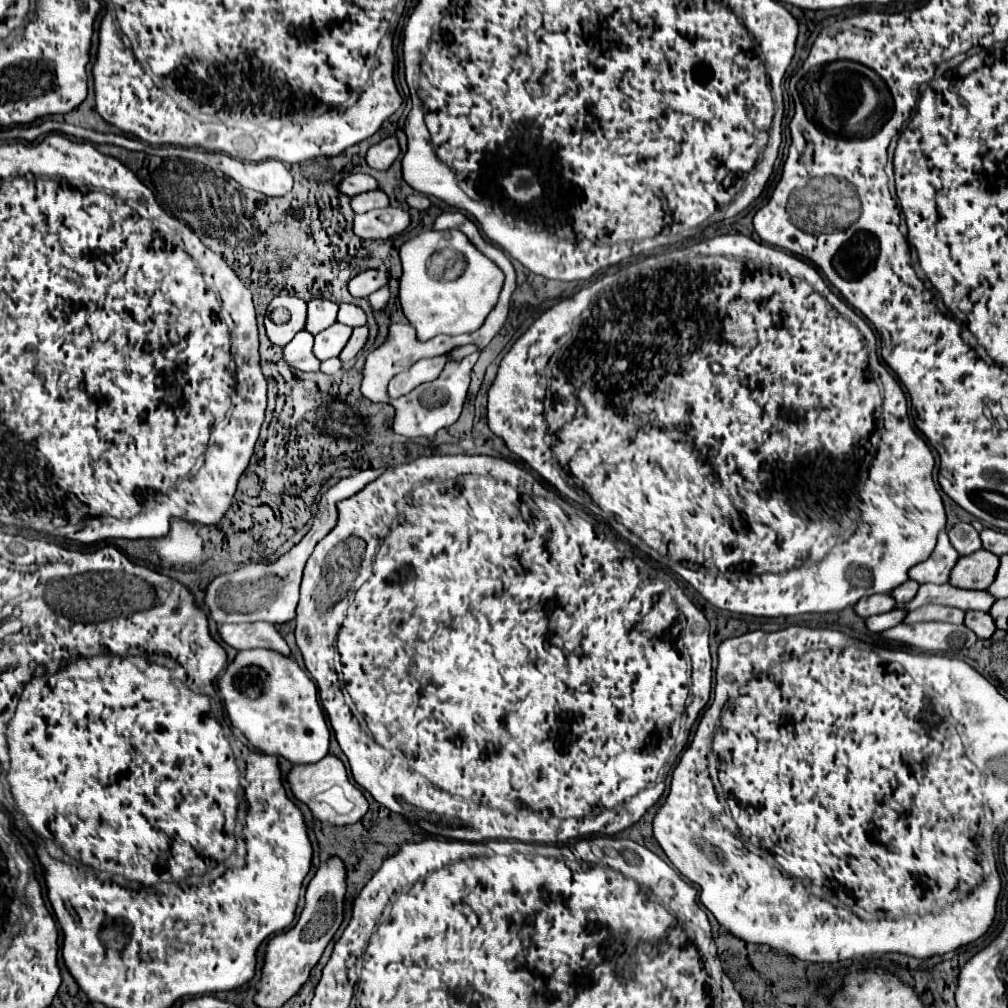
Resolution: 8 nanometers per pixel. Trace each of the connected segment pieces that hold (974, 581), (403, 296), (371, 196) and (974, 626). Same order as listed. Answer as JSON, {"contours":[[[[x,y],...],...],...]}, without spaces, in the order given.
{"contours":[[[[979,549],[973,555],[959,557],[957,565],[951,571],[949,585],[959,589],[985,591],[995,581],[997,567],[999,567],[999,557],[985,549]]],[[[423,231],[417,237],[407,239],[399,247],[403,275],[399,281],[399,303],[407,321],[415,327],[417,339],[433,339],[435,335],[463,335],[477,331],[491,309],[497,303],[499,291],[503,287],[501,269],[485,259],[471,243],[461,235],[461,231]]],[[[379,189],[365,191],[365,193],[359,193],[359,195],[351,197],[351,209],[355,213],[367,213],[371,209],[379,209],[379,207],[387,207],[387,205],[389,205],[389,199]]],[[[965,611],[965,625],[979,637],[989,639],[995,633],[995,623],[985,611]]]]}

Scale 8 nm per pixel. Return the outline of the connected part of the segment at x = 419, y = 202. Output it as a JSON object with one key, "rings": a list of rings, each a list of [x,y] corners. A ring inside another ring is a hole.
{"rings":[[[415,193],[415,195],[411,195],[411,197],[407,197],[407,205],[411,207],[411,209],[417,209],[417,211],[423,211],[423,209],[429,209],[429,199],[425,197],[425,195],[419,195],[419,193]]]}

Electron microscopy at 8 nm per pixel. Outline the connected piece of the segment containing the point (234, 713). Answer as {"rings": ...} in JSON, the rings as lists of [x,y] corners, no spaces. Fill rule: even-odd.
{"rings":[[[273,649],[239,651],[217,677],[217,695],[225,705],[233,733],[259,753],[283,757],[293,765],[317,763],[327,755],[329,727],[317,699],[317,687],[293,657]],[[249,685],[253,685],[255,697],[247,693]]]}

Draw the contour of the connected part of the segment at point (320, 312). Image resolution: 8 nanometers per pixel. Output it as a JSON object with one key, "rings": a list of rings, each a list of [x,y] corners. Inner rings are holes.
{"rings":[[[311,299],[307,303],[307,323],[305,329],[311,335],[317,335],[319,331],[325,331],[337,321],[337,303],[327,299]]]}

